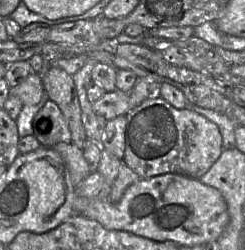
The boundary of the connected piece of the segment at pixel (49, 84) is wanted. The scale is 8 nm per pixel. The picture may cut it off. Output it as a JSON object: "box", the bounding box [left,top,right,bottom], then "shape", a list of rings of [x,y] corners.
{"box":[43,65,87,150],"shape":[[[51,65],[43,77],[46,98],[57,103],[71,132],[71,142],[81,150],[87,140],[81,107],[73,77],[56,65]]]}

